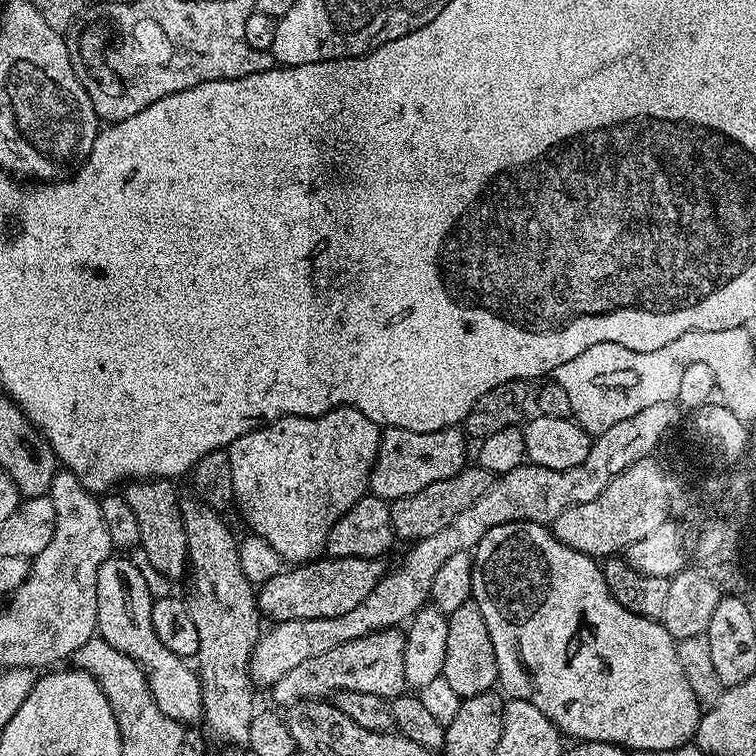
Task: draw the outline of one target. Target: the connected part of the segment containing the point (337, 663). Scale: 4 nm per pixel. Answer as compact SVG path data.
M399 627L383 628L381 632L371 632L369 636L354 638L350 642L342 642L323 654L314 654L314 658L306 658L306 662L294 666L294 670L282 674L278 682L271 685L272 700L276 704L295 706L301 702L316 702L321 698L331 697L344 691L361 692L362 694L378 695L391 698L401 695L406 688L406 670L404 669L404 641L405 633Z

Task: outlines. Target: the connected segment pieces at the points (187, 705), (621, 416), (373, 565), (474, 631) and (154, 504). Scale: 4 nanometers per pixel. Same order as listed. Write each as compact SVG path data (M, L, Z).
M120 554L109 555L108 559L102 562L102 566L98 566L96 583L98 634L103 640L110 642L114 650L126 654L144 669L148 689L162 714L166 714L171 720L179 720L185 726L191 726L202 716L200 677L191 663L166 650L166 646L158 642L152 626L154 592L148 589L147 578L130 561L116 555Z
M747 327L691 331L662 346L662 350L649 352L635 352L626 350L626 346L602 342L558 366L554 380L566 390L576 423L590 434L599 434L610 430L614 422L634 418L634 414L646 410L646 406L655 406L657 402L673 403L678 394L678 382L682 382L682 370L686 370L690 362L706 362L706 366L714 370L716 380L748 372L748 340L751 337L753 333Z
M327 557L283 569L259 585L255 593L259 611L272 622L340 617L369 596L384 573L380 563L379 559Z
M475 600L462 602L458 610L448 616L448 633L446 634L446 662L442 679L450 682L453 697L463 698L491 692L497 687L498 666L494 658L494 642L490 642L490 630L486 630L486 618L478 610Z
M168 478L137 480L129 483L122 495L130 510L134 510L134 518L138 518L139 547L144 548L149 566L172 580L183 581L188 570L188 547L184 519L180 513L181 497L176 496L176 488L172 484L175 483Z

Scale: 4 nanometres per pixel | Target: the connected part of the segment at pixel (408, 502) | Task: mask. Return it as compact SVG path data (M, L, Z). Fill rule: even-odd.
M465 466L457 476L442 478L442 482L430 482L430 486L426 486L426 490L418 490L418 494L391 501L390 522L393 533L407 542L430 538L430 534L438 534L438 530L450 526L450 522L454 522L462 510L474 506L474 502L486 494L489 486L490 473L485 468Z

